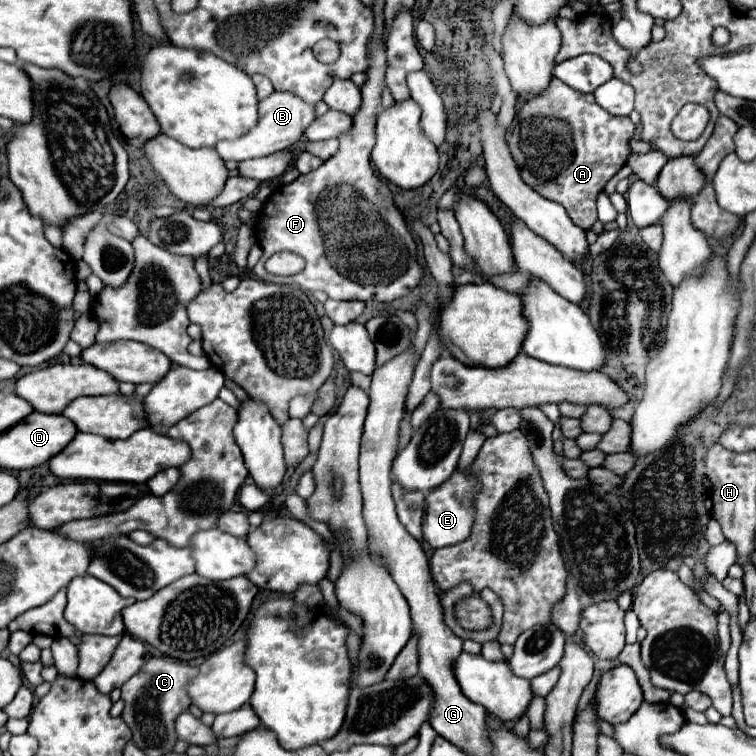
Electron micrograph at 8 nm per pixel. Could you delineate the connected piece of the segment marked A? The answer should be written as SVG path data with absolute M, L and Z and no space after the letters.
M553 78L547 92L531 96L523 106L519 104L519 112L507 132L507 142L525 184L547 200L561 204L579 228L589 230L597 222L595 200L599 192L631 154L629 140L633 132L635 126L629 118L605 112L593 94L581 94Z

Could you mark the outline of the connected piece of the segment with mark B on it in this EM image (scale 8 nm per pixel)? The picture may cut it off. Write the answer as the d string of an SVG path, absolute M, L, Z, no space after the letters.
M273 92L269 98L259 102L257 114L259 114L259 120L257 120L255 128L251 128L249 132L245 132L237 140L221 140L215 146L217 154L223 160L243 162L243 160L249 160L249 158L261 158L261 156L269 156L273 152L287 150L289 146L293 146L303 136L305 128L313 122L315 106L301 102L299 96L293 96L289 92Z

